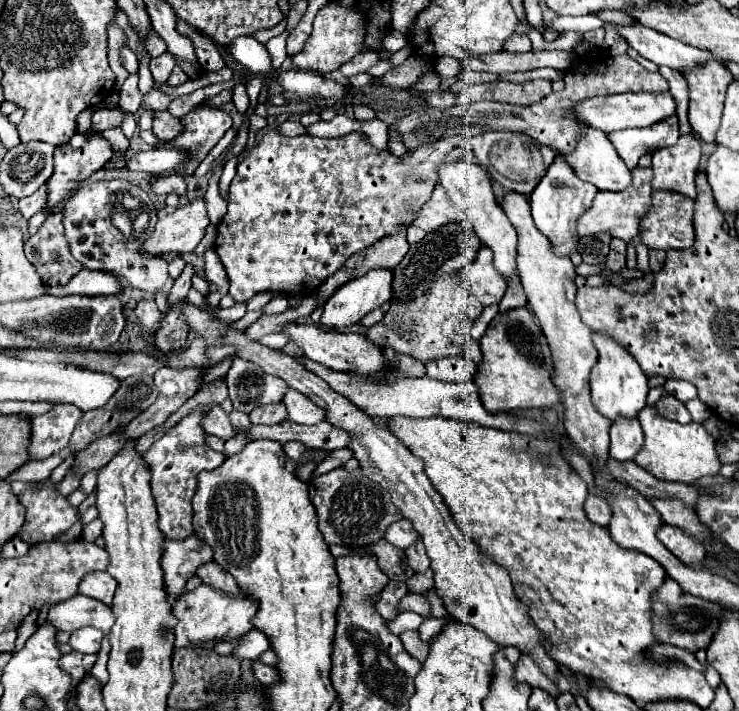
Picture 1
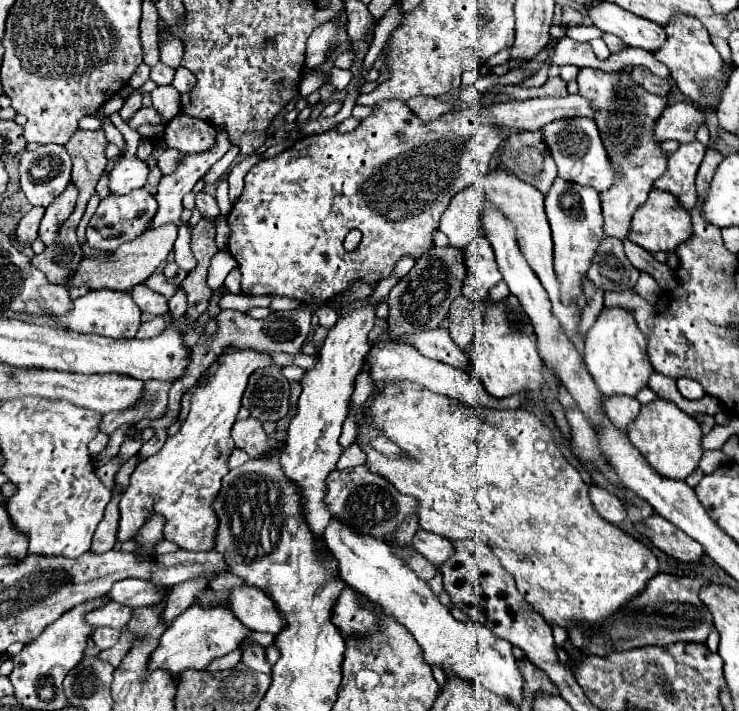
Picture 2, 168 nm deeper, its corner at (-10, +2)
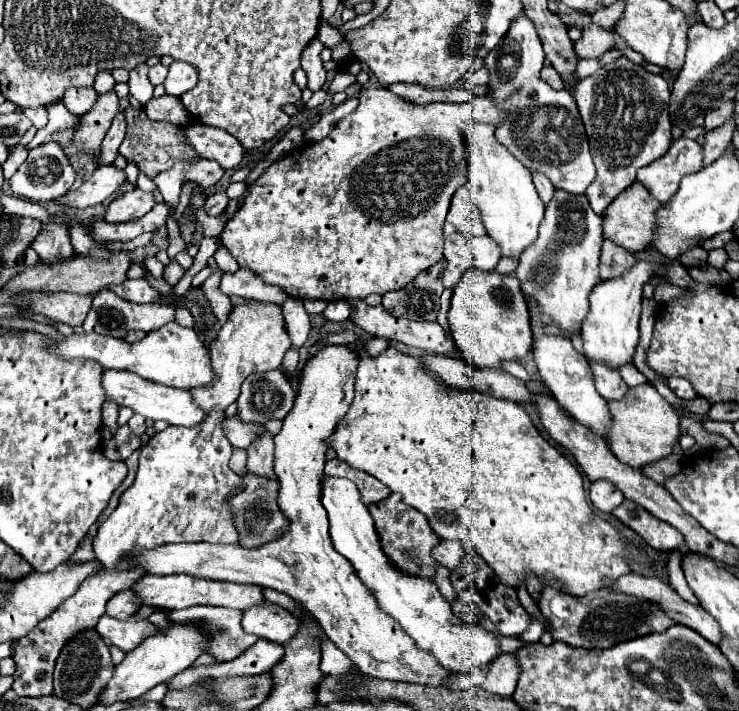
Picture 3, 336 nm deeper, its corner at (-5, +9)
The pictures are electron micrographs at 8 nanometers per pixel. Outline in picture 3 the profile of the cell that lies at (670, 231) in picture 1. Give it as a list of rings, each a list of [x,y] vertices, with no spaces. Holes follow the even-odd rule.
[[[633,182],[625,192],[621,192],[613,204],[607,208],[603,214],[603,238],[609,236],[615,244],[623,246],[629,252],[639,252],[645,250],[653,244],[657,238],[657,212],[663,204],[653,200],[653,194],[647,192],[647,188],[641,182]]]

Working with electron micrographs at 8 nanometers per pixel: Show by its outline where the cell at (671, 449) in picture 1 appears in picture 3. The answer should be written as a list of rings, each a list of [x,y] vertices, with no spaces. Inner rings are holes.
[[[641,384],[635,388],[629,388],[623,400],[609,402],[609,410],[613,414],[613,428],[609,432],[609,448],[611,452],[623,462],[637,470],[655,464],[669,454],[673,454],[675,442],[681,438],[679,420],[681,416],[675,412],[675,408],[659,396],[659,392],[653,388],[653,384]]]

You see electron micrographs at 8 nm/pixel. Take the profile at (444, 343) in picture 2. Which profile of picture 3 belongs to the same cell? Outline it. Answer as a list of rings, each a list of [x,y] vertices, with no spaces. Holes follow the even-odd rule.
[[[351,300],[351,302],[355,304],[355,312],[351,314],[351,320],[359,328],[363,328],[365,332],[369,332],[373,336],[387,338],[387,340],[397,340],[397,342],[403,342],[407,346],[413,346],[413,348],[419,348],[419,350],[425,350],[425,352],[431,352],[431,354],[449,354],[455,348],[455,342],[443,332],[443,328],[437,322],[413,322],[413,320],[407,320],[407,318],[395,318],[389,312],[385,312],[383,306],[365,308],[367,304],[363,300]]]

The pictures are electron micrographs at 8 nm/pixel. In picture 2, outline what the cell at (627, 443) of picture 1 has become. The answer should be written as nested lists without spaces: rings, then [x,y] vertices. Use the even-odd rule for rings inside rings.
[[[612,395],[604,399],[604,409],[606,415],[610,417],[610,421],[614,425],[618,425],[618,429],[622,429],[626,433],[628,425],[636,419],[640,403],[634,397],[626,397],[626,395]]]

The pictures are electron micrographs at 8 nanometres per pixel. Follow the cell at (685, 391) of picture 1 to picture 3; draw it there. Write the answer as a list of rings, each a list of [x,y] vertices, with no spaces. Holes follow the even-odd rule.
[[[671,376],[671,378],[667,378],[667,384],[669,384],[669,388],[671,388],[679,398],[683,398],[683,400],[691,400],[691,398],[697,396],[697,392],[693,390],[693,386],[691,386],[689,380],[685,380],[685,378]]]

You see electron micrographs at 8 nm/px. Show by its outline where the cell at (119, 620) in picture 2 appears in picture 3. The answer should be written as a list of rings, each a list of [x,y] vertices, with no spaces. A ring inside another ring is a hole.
[[[123,590],[107,602],[107,616],[117,618],[117,620],[127,620],[129,616],[133,616],[137,612],[139,606],[141,606],[141,600],[137,596],[133,596],[131,590],[129,592]]]

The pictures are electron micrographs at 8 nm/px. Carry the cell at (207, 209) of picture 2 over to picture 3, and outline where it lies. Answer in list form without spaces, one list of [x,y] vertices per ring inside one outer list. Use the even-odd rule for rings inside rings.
[[[225,192],[209,194],[209,196],[207,196],[207,200],[205,200],[205,204],[203,204],[203,210],[205,210],[209,216],[219,216],[219,214],[223,214],[223,212],[225,212],[227,202],[229,202],[229,200],[227,200]]]

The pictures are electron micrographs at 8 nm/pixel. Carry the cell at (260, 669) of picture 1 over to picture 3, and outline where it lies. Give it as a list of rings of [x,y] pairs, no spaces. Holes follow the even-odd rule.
[[[193,606],[185,610],[169,612],[171,622],[197,620],[205,630],[211,632],[213,640],[209,642],[209,652],[217,658],[217,662],[227,662],[237,658],[243,650],[257,642],[257,636],[247,634],[241,628],[243,612],[231,608],[211,608],[211,606]]]

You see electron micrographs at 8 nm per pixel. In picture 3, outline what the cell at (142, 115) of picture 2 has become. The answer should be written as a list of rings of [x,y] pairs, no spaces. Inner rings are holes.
[[[169,94],[161,98],[151,98],[149,104],[145,104],[143,108],[149,120],[165,120],[177,126],[187,126],[191,120],[191,116],[187,114],[187,110],[181,104],[181,98],[175,98]]]

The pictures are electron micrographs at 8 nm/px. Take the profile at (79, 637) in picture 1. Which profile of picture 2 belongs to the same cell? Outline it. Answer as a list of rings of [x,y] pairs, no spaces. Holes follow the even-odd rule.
[[[98,627],[92,635],[92,641],[100,647],[100,649],[108,649],[114,647],[120,639],[120,631],[118,629],[110,629],[110,627]]]

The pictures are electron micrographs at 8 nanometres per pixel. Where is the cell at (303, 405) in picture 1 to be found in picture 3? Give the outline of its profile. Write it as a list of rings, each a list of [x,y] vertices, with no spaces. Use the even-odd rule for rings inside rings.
[[[287,298],[283,304],[283,316],[293,348],[301,348],[309,336],[309,316],[303,308],[303,302],[297,298]]]

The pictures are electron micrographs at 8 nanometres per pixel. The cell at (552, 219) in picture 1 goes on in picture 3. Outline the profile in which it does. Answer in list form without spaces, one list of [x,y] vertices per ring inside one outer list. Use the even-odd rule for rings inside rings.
[[[555,188],[539,226],[539,238],[521,254],[515,276],[521,280],[523,292],[537,300],[543,314],[549,314],[565,330],[565,336],[579,330],[589,312],[587,296],[599,282],[601,244],[603,218],[593,212],[587,196]]]

